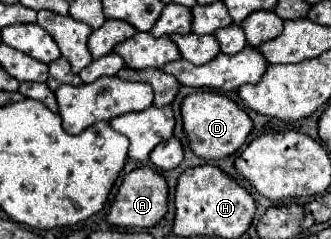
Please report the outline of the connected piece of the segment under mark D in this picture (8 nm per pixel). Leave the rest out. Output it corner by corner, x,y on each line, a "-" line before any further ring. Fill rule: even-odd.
194,92
186,96
182,102
182,122
192,152
206,160
218,160
234,154
240,150
252,130
250,116
228,96
216,92

